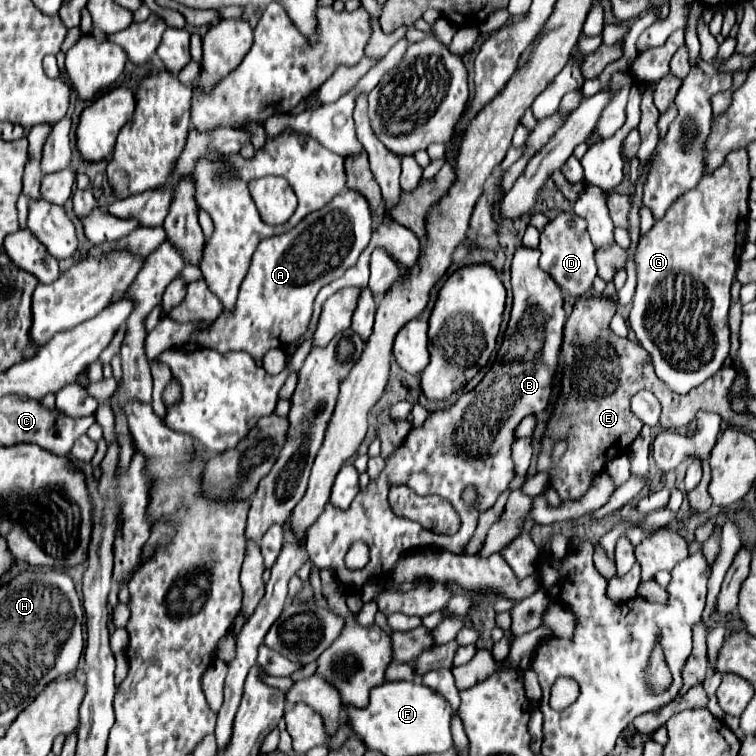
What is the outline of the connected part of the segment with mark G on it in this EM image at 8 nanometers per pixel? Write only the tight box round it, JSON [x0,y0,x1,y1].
[630,149,752,395]

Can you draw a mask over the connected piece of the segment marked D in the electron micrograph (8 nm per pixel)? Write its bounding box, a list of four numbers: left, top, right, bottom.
[540,213,596,297]

